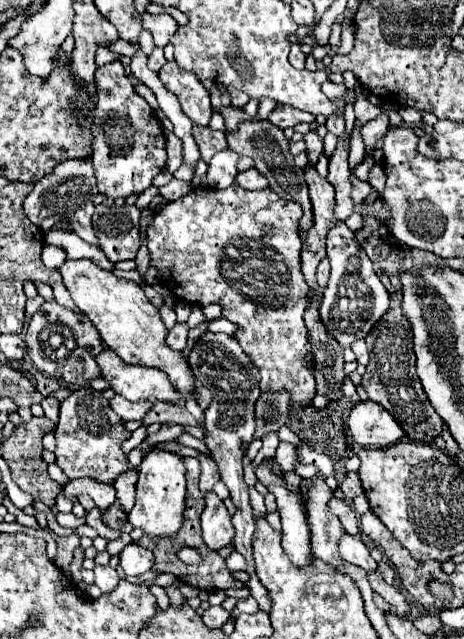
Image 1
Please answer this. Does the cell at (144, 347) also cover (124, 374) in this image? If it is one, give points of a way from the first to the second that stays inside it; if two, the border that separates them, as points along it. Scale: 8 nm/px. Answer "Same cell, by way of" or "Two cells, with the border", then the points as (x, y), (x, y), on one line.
Two cells, with the border (109, 348), (126, 363), (163, 371), (168, 376), (170, 383), (184, 395)

